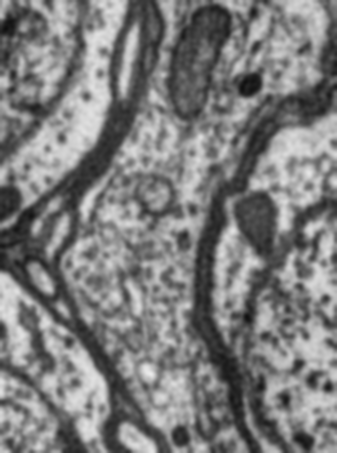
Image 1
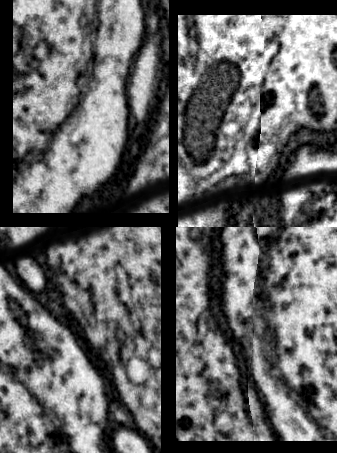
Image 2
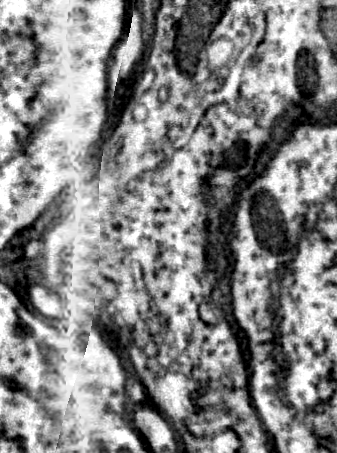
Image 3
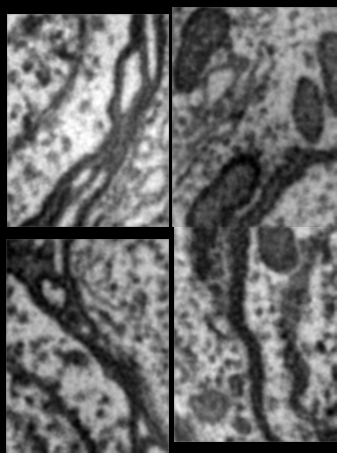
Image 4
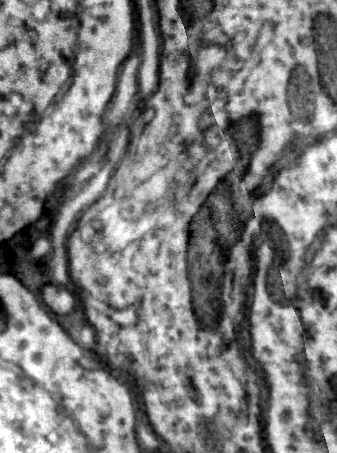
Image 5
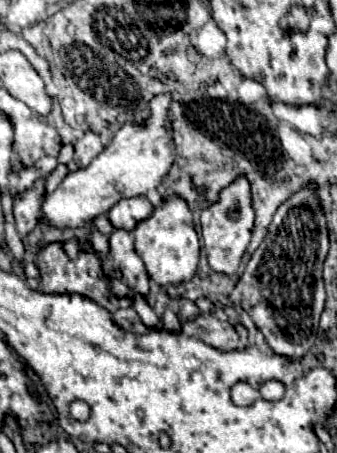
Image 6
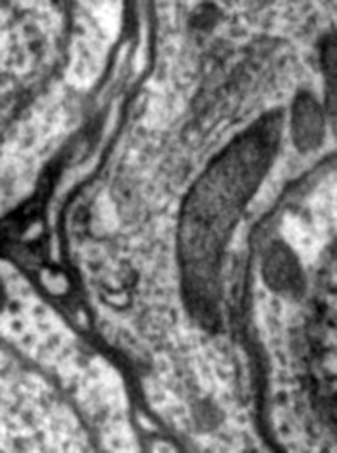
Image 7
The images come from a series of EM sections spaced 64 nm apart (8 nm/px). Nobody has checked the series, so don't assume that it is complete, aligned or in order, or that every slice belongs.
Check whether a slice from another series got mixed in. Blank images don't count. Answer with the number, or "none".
6

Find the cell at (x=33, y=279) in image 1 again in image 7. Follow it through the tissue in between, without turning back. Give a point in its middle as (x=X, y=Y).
(x=55, y=281)

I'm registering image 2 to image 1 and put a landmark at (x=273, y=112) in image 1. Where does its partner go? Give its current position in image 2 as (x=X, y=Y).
(x=286, y=128)

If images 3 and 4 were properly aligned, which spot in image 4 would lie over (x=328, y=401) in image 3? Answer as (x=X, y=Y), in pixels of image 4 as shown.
(x=331, y=410)

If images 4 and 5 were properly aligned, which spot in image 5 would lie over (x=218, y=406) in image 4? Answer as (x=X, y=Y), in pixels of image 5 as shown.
(x=219, y=436)

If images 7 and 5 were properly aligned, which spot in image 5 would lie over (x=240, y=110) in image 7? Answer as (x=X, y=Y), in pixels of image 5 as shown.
(x=234, y=92)

